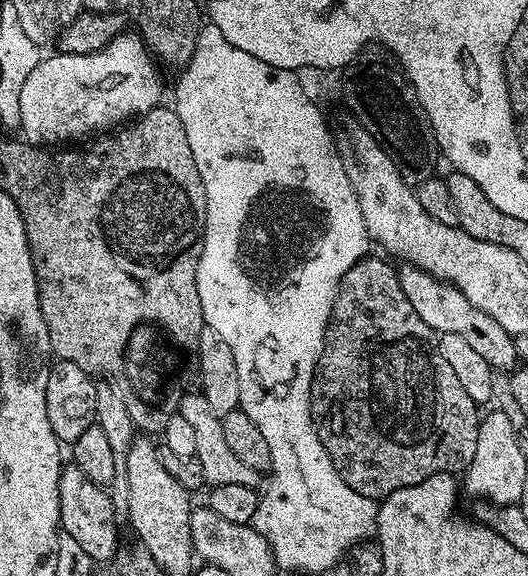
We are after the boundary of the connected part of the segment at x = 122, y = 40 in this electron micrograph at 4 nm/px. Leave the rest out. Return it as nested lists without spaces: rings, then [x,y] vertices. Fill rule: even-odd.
[[[126,31],[119,34],[114,41],[107,43],[107,47],[91,55],[58,52],[56,56],[46,56],[38,61],[37,66],[27,75],[27,79],[23,79],[19,91],[17,120],[19,129],[25,132],[22,133],[24,140],[31,145],[53,147],[56,146],[56,141],[77,143],[80,142],[77,141],[80,137],[89,137],[97,132],[100,134],[122,123],[144,117],[162,104],[161,96],[165,93],[165,85],[161,82],[160,71],[157,70],[158,62],[136,32]]]

